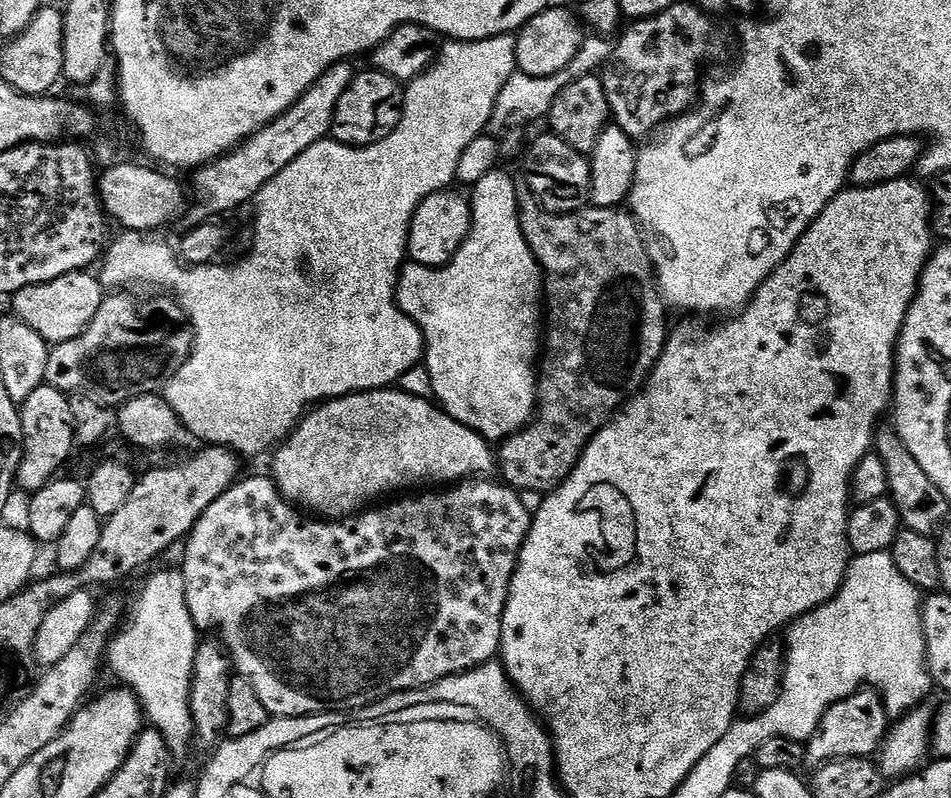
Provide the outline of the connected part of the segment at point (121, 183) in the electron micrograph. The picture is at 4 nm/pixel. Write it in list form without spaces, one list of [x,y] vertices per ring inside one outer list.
[[[119,162],[103,169],[98,176],[100,202],[104,206],[105,213],[111,219],[113,216],[121,224],[119,226],[121,229],[156,234],[159,233],[159,228],[174,223],[183,214],[184,207],[186,212],[189,207],[188,196],[184,193],[183,186],[174,177],[167,176],[172,174],[159,167],[144,164]]]

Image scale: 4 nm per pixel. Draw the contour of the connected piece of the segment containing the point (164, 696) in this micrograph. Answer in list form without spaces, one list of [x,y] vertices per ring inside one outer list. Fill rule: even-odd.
[[[183,571],[154,573],[141,586],[132,604],[132,617],[126,624],[127,620],[109,643],[107,667],[112,667],[118,681],[136,693],[147,723],[166,738],[170,751],[180,754],[187,750],[188,740],[190,744],[194,736],[190,693],[198,647],[198,629],[186,602]]]

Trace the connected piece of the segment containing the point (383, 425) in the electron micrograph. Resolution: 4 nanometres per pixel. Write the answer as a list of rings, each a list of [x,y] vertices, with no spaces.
[[[391,387],[377,388],[370,392],[353,392],[351,396],[337,396],[334,400],[325,400],[313,407],[311,411],[300,417],[295,428],[287,433],[284,445],[276,452],[276,461],[272,464],[271,479],[276,481],[280,492],[287,500],[299,506],[301,509],[309,508],[309,513],[320,518],[351,518],[361,510],[367,509],[369,505],[379,496],[387,492],[400,494],[405,490],[420,490],[425,486],[448,486],[453,482],[459,482],[469,478],[479,477],[481,474],[488,474],[494,468],[494,448],[484,437],[479,436],[474,430],[462,426],[454,418],[447,416],[443,408],[437,406],[431,399],[423,400],[420,396],[411,396],[408,392],[392,392]]]

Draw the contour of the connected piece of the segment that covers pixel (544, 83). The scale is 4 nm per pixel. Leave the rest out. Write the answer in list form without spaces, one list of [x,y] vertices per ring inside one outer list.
[[[592,34],[583,41],[576,57],[557,73],[546,74],[545,77],[532,77],[519,70],[515,72],[506,82],[506,86],[502,86],[502,94],[498,94],[498,102],[494,102],[490,121],[491,135],[500,138],[503,137],[503,132],[508,132],[511,128],[520,128],[523,124],[534,123],[535,120],[543,121],[548,115],[550,106],[554,106],[554,98],[558,98],[558,94],[562,94],[562,90],[566,90],[570,82],[599,73],[603,69],[612,57],[613,47],[611,39]]]

